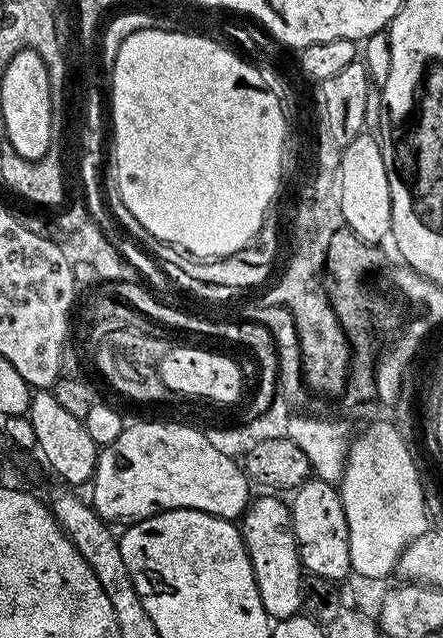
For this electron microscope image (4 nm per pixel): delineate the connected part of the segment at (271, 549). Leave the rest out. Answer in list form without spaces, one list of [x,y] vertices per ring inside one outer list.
[[[267,492],[264,495],[264,498],[256,497],[248,505],[241,519],[243,542],[253,564],[257,592],[261,596],[261,604],[267,617],[272,620],[291,618],[300,613],[305,577],[303,564],[299,561],[299,546],[295,542],[295,533],[291,527],[291,507],[274,493]]]

